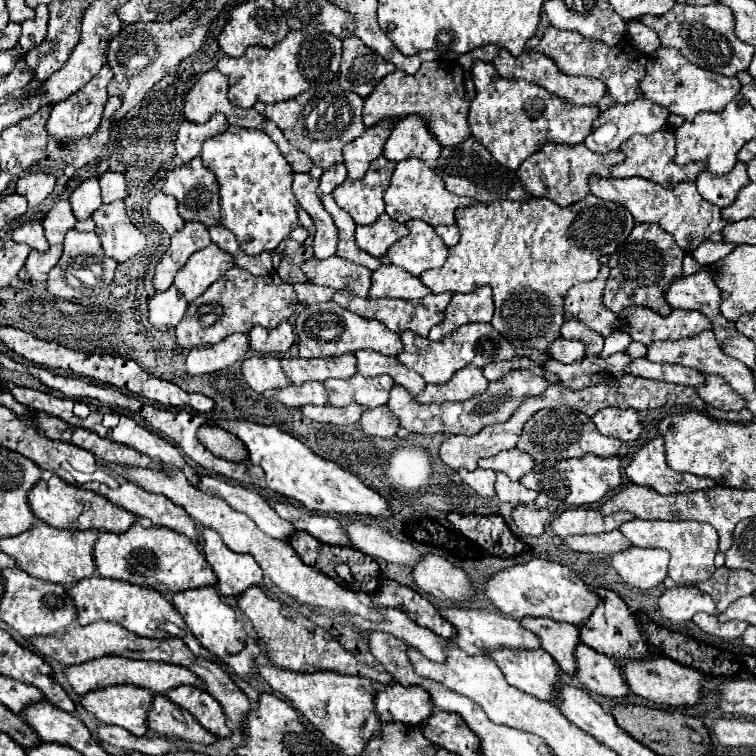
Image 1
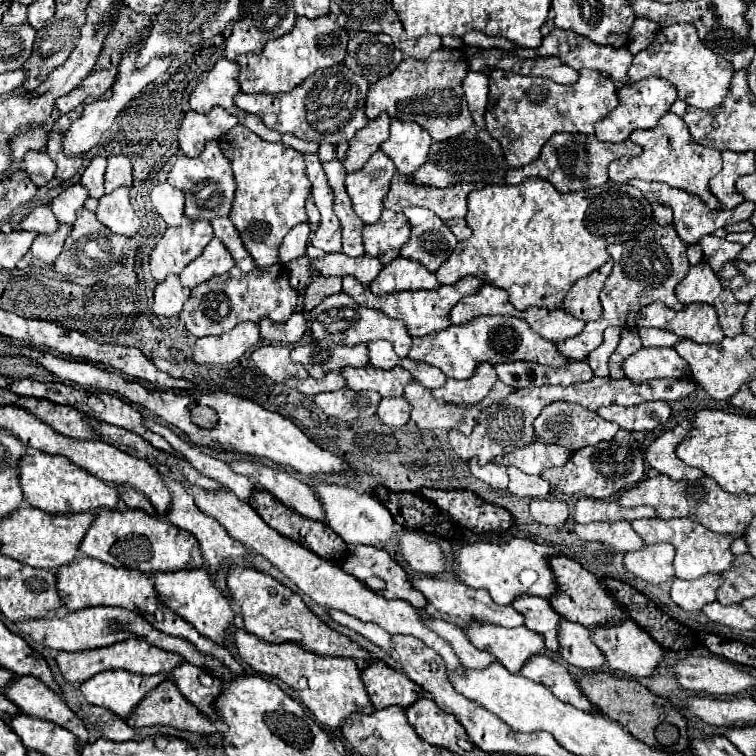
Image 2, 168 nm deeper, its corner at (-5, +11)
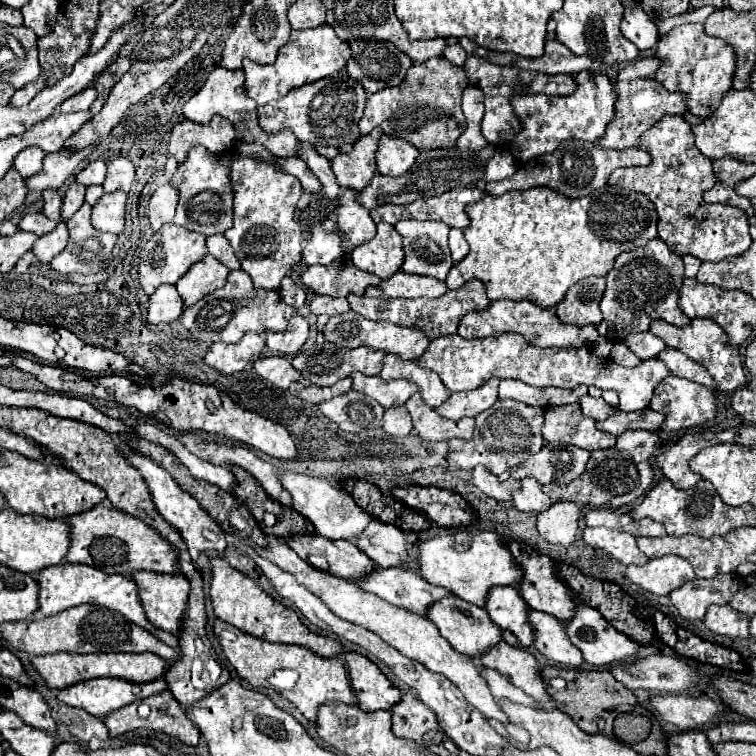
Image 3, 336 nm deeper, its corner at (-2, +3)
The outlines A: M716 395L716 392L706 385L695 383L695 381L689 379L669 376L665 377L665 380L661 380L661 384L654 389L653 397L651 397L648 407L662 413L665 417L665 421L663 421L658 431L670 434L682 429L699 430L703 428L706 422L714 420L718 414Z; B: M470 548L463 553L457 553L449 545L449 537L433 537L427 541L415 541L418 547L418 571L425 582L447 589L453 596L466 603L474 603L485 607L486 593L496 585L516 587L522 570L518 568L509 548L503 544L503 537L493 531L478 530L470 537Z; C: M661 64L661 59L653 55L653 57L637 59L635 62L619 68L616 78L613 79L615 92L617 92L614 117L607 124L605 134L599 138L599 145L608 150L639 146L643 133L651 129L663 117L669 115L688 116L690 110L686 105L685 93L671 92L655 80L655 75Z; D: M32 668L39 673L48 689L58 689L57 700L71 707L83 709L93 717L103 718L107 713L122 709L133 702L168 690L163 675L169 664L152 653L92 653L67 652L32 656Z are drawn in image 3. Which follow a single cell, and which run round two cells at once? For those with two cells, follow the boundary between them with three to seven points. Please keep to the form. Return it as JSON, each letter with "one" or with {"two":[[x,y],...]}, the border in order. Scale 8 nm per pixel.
{"A":"one","B":"one","C":"one","D":{"two":[[161,678],[138,683],[124,678],[101,676],[79,680],[59,690]]}}

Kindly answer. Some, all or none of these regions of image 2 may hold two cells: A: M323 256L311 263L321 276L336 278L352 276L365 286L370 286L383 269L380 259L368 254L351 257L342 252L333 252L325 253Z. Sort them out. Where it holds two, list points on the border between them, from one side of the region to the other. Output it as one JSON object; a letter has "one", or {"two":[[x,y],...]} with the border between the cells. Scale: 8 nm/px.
{"A":"one"}

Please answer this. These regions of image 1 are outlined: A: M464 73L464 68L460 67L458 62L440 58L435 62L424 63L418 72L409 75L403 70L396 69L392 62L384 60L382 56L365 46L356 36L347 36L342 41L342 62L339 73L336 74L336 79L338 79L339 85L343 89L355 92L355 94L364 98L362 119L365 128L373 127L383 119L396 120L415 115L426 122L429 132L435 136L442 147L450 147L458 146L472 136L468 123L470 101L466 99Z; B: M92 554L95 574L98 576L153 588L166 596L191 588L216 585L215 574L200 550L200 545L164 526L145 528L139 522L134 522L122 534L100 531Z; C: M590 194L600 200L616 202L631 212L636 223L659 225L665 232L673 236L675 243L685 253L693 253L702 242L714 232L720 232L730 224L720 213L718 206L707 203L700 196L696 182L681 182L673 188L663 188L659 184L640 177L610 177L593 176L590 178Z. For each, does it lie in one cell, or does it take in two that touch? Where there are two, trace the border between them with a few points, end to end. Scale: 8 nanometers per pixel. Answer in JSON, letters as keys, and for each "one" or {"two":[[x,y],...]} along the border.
{"A":{"two":[[396,69],[387,73],[364,99]]},"B":"one","C":"one"}

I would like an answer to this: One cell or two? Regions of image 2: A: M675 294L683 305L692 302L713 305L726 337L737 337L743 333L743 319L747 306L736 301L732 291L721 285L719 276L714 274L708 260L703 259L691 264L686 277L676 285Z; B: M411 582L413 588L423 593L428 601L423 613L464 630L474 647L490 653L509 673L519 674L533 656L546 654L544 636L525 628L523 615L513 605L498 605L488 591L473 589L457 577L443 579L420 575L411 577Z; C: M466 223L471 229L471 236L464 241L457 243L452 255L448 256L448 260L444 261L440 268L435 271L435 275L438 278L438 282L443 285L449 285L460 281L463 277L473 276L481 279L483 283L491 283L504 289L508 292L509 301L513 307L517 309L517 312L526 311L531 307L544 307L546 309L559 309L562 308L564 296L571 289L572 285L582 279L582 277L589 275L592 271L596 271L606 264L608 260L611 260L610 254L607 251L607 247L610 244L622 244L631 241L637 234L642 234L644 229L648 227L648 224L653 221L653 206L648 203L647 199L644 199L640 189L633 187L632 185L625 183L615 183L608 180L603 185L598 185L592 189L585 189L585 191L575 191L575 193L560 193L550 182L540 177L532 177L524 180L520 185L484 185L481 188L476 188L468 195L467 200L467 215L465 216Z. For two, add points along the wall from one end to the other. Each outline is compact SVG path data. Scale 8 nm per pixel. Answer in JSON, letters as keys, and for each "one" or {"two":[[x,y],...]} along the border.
{"A":"one","B":{"two":[[523,625],[507,627],[499,624],[470,623],[462,629]]},"C":"one"}

